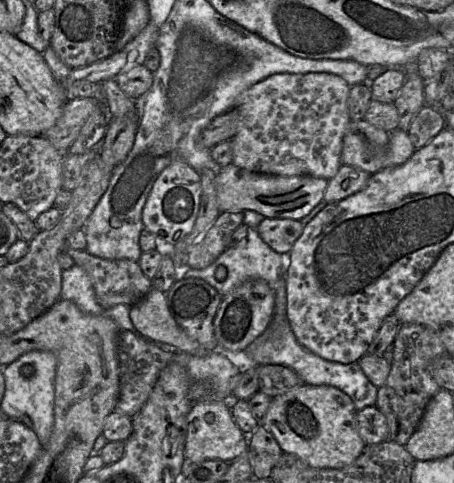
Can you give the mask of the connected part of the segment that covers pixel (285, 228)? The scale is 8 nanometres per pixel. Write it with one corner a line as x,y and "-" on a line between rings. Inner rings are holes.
264,218
257,227
262,240
279,254
288,254
303,230
300,220
289,218

